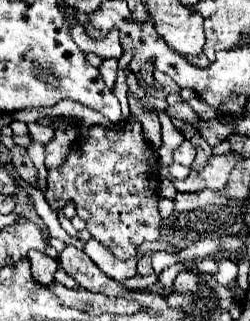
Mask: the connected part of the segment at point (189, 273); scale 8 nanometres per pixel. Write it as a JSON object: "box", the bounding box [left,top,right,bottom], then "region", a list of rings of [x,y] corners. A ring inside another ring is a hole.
{"box":[173,270,199,292],"region":[[[183,270],[177,274],[173,288],[177,292],[197,292],[199,288],[199,276],[193,270]]]}

